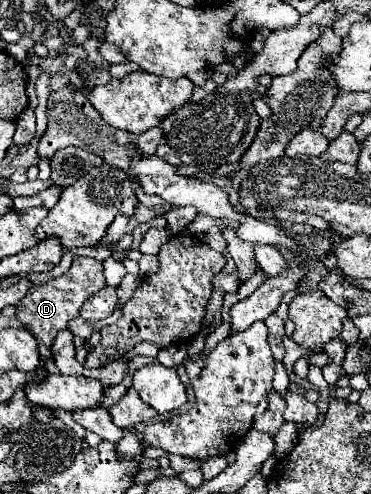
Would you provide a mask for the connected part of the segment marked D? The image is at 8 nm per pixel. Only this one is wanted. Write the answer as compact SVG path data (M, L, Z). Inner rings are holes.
M76 256L66 274L42 286L30 288L30 292L16 304L16 318L22 322L24 328L28 328L36 336L38 342L50 348L54 344L56 334L60 330L66 330L68 322L78 316L84 300L96 294L98 290L102 290L104 286L106 286L106 280L104 280L102 262L96 262L94 258L86 258L86 256Z

